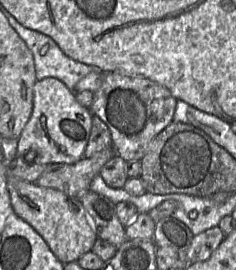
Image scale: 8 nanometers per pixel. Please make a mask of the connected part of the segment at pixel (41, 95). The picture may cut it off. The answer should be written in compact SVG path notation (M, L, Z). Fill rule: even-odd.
M53 77L37 80L33 88L32 114L18 138L16 157L41 165L76 163L84 157L92 116L89 108L78 103L75 92L60 80Z

